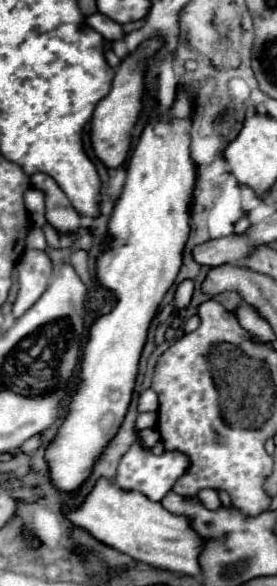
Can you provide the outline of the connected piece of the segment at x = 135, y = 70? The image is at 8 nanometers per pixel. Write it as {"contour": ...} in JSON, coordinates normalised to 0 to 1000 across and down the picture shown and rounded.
{"contour":[[[534,68],[520,72],[477,96],[448,99],[412,140],[404,140],[404,154],[390,157],[383,167],[368,167],[332,195],[332,208],[325,208],[325,242],[332,242],[332,256],[347,263],[347,270],[383,283],[383,287],[426,287],[469,256],[469,222],[484,218],[484,208],[498,205],[498,195],[513,188],[513,160],[520,160],[520,140],[513,140],[513,116],[520,116],[520,102],[534,96],[549,96],[570,82],[585,78],[585,68]]]}

